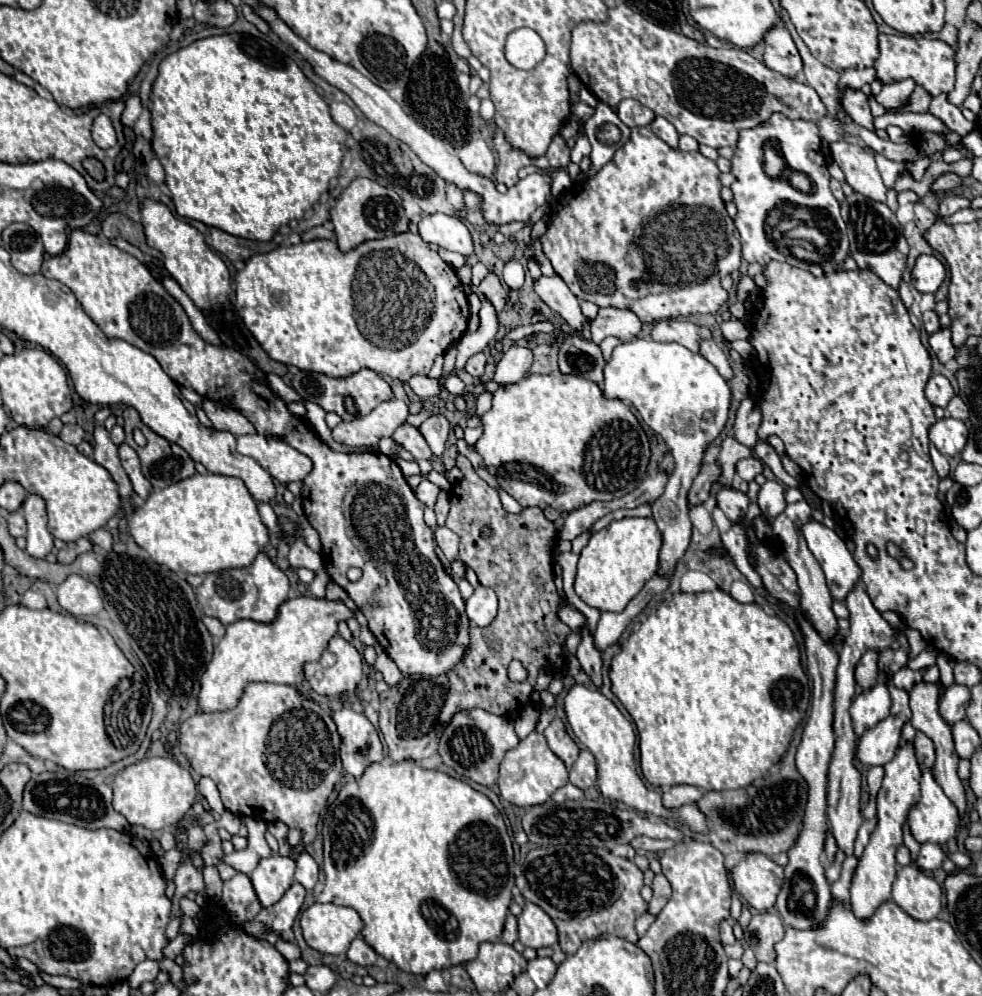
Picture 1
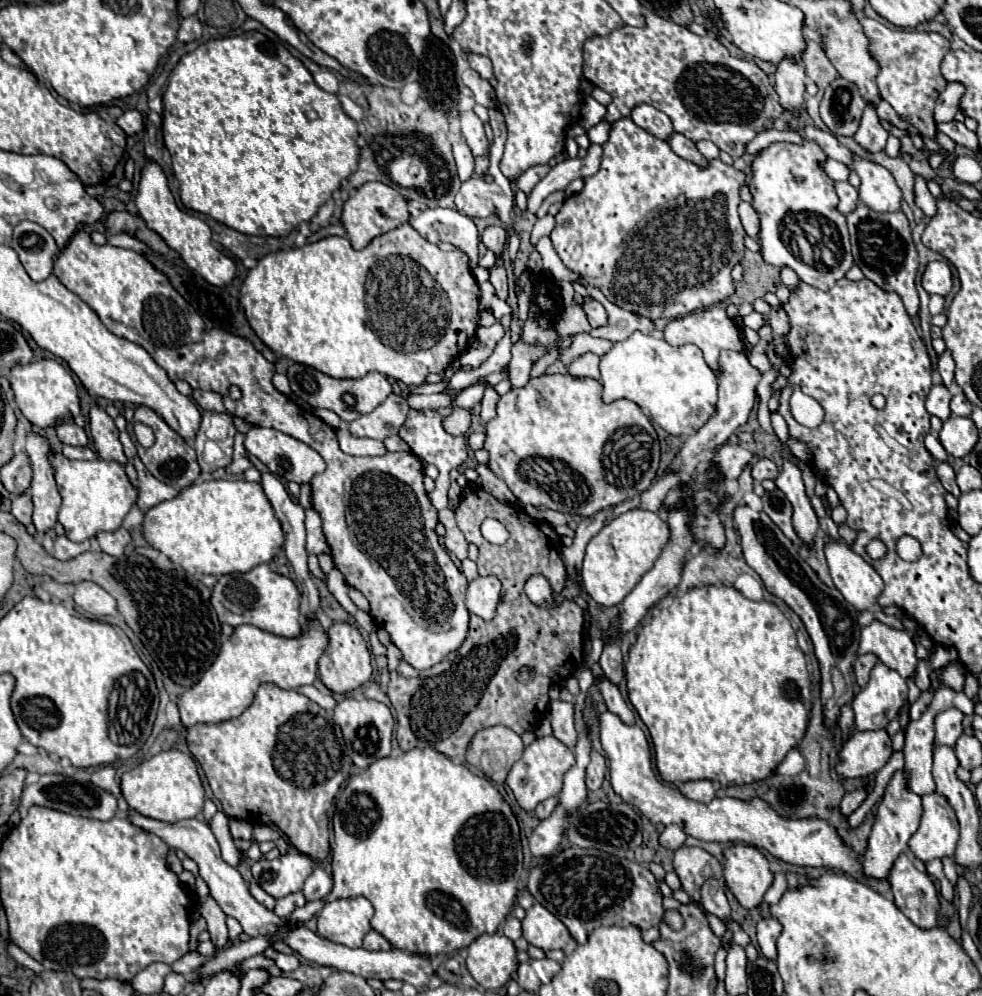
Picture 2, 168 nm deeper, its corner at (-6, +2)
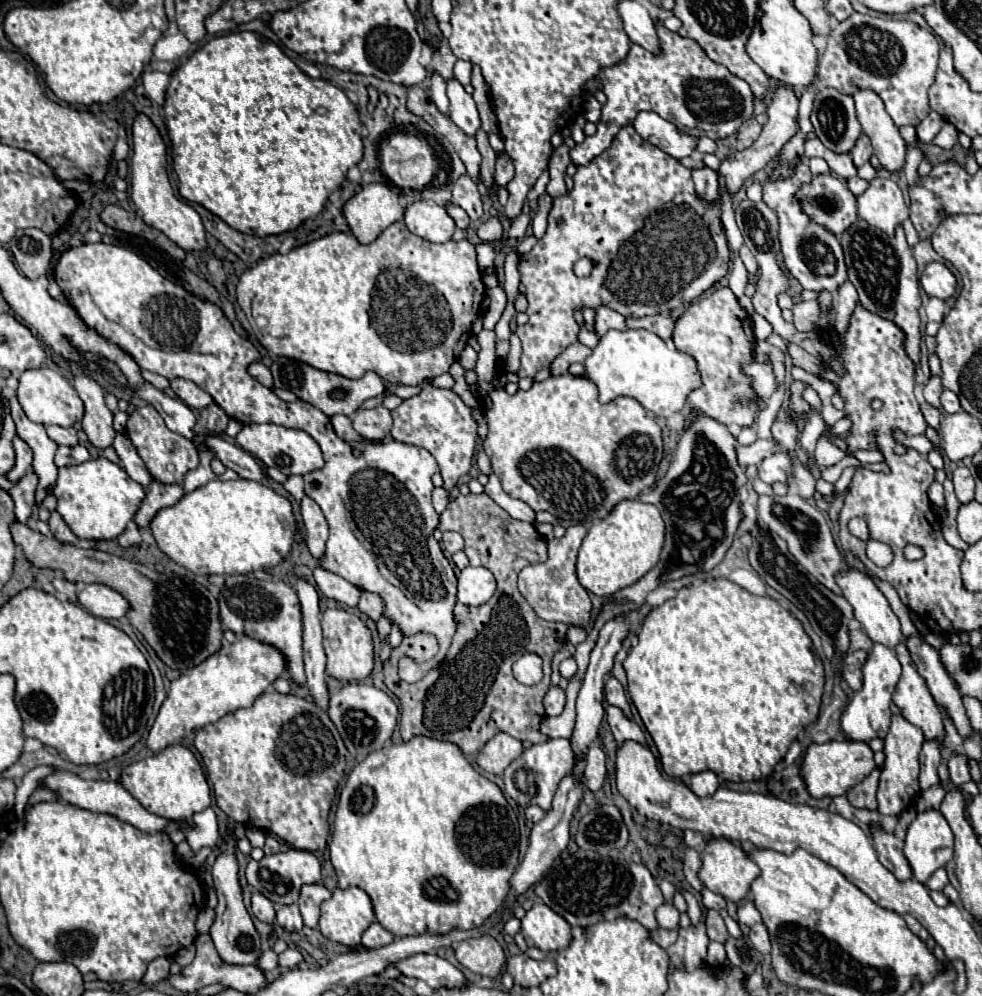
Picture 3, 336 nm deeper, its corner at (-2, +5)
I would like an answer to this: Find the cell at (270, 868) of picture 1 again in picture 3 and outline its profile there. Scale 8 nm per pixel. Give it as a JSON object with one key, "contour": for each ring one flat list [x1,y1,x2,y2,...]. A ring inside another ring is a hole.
{"contour":[[290,848,288,852,264,856,260,862,250,860,250,864,246,868,246,878,248,878,248,884,254,886,270,902,280,904,280,906,296,904,298,896,300,896,300,886,312,884,312,882,322,882,322,866,320,866,320,860,312,852]]}

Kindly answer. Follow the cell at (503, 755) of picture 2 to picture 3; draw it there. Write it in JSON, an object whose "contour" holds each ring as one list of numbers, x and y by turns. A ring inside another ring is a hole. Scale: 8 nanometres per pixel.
{"contour":[[500,732,492,740,488,740,486,746,480,750,478,766,490,774,500,776,506,770,506,766,520,754,522,754,522,742]]}

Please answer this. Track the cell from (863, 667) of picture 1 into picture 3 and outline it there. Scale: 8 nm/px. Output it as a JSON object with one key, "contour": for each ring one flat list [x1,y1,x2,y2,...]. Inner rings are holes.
{"contour":[[856,650,856,652,850,652,846,654,844,662,842,662,842,674,848,682,848,686,856,692,862,688,862,666,866,662,866,652,864,650]]}

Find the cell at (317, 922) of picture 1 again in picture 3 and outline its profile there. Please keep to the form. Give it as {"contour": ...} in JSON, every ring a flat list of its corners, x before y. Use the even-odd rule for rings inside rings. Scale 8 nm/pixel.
{"contour":[[336,888,332,898,322,904,320,932,338,944,358,946,362,932,376,922,370,896,360,888]]}

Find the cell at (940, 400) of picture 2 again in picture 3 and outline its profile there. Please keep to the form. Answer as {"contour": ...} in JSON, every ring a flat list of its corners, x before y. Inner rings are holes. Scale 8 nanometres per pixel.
{"contour":[[922,400,922,402,920,402,920,412,922,412,922,416,926,418,926,424,928,424,928,426,932,426,934,430,940,428,940,410,928,406,928,402]]}

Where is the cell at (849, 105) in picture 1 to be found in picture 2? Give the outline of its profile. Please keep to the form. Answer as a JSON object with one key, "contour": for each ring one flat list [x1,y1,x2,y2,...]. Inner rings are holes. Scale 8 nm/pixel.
{"contour":[[866,105,864,113,862,113,862,119,860,119,860,127,858,127,854,139,862,147,866,147,870,153,876,153,876,151,886,147,888,135,890,133,880,125,876,109,872,109,872,105]]}

